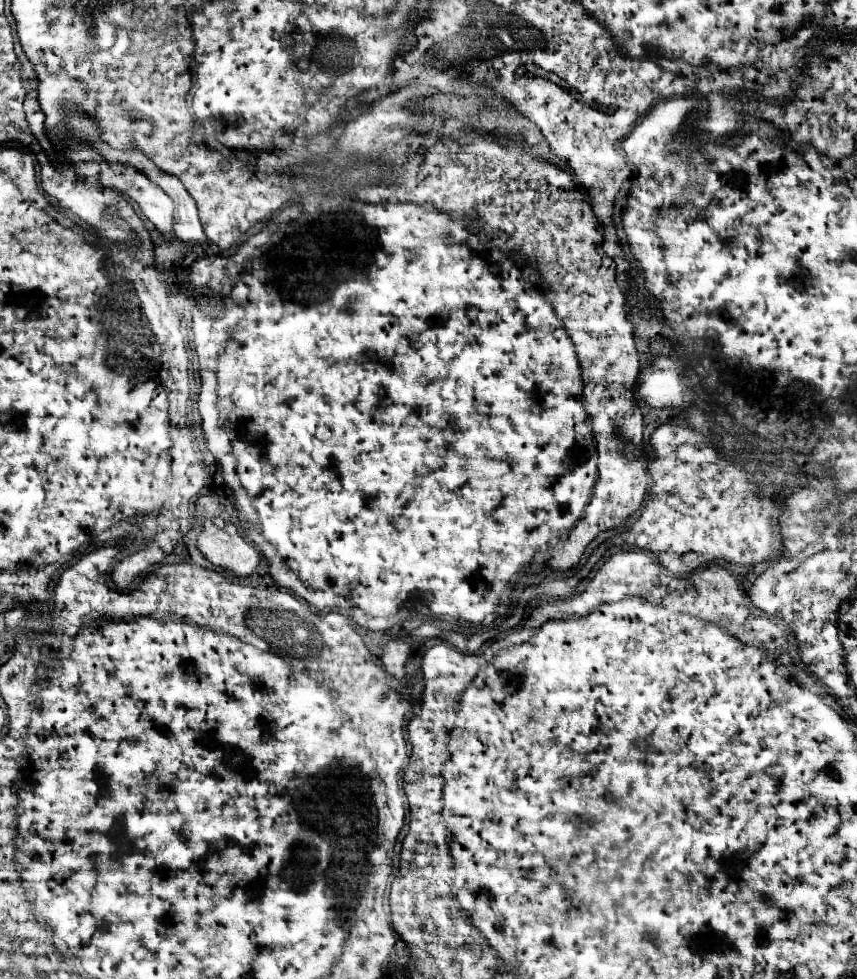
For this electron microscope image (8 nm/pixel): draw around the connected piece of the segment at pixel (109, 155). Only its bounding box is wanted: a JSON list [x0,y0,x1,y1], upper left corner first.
[97,144,207,244]

